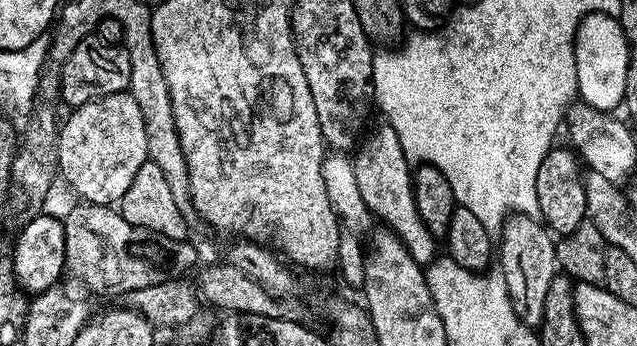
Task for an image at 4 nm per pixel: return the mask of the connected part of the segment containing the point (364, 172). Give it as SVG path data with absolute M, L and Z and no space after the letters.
M381 123L381 126L371 133L360 142L355 153L353 170L359 183L359 195L365 197L365 207L370 214L376 220L378 217L381 220L378 222L382 226L392 229L397 234L397 238L407 247L411 259L415 259L422 267L428 266L431 259L438 256L438 242L433 240L433 232L424 228L423 219L415 209L413 179L407 169L405 173L407 162L403 147L397 144L399 135L395 135L395 131L388 123Z

